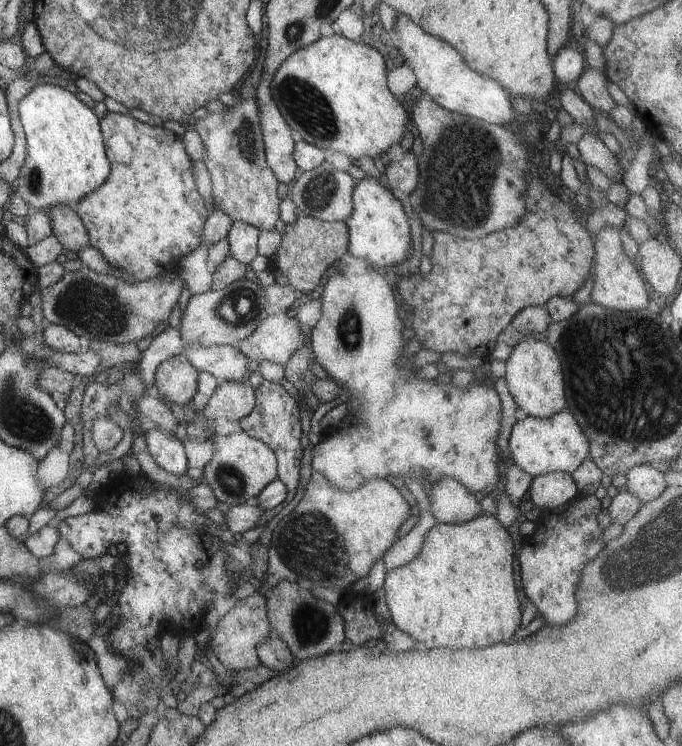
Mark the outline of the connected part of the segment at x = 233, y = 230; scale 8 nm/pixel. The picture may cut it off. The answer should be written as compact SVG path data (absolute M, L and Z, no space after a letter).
M233 222L227 235L230 256L240 264L250 265L259 254L257 250L259 234L254 226L250 226L246 222Z

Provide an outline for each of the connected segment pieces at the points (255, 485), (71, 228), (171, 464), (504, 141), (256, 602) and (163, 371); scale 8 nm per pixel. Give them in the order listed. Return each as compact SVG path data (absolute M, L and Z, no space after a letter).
M244 432L228 435L215 433L208 440L214 444L214 454L204 466L204 481L210 485L219 502L229 506L245 505L252 502L270 482L279 479L276 456L264 442Z
M58 204L48 210L51 218L52 235L62 244L64 250L80 252L89 246L87 229L75 212L75 207Z
M155 423L146 425L143 433L147 439L148 453L158 468L173 475L188 474L188 458L182 441L166 436Z
M419 94L416 97L415 103L410 110L410 117L414 119L418 131L420 131L420 138L422 139L424 146L421 155L417 157L419 180L418 186L414 188L414 192L409 195L410 204L412 205L411 208L415 215L422 223L424 223L424 226L426 226L428 230L431 230L431 232L440 230L440 232L446 232L453 236L458 236L459 238L466 238L466 240L474 241L476 238L484 238L484 236L488 236L488 234L491 234L492 232L518 224L518 220L520 220L522 214L526 212L526 210L524 210L524 192L526 192L526 188L524 188L524 186L526 186L524 178L526 178L526 174L530 173L530 161L533 160L533 154L528 150L528 147L524 142L518 140L518 136L516 136L512 127L507 128L507 126L492 125L483 122L482 120L475 120L474 118L460 115L459 113L454 113L450 110L445 110L442 106L436 104L436 102L433 102L429 96L423 94Z
M257 592L238 601L226 616L220 617L215 631L216 636L209 640L209 648L218 654L226 669L236 673L240 670L256 669L261 664L256 646L272 637L267 611L266 595Z
M177 355L162 362L155 373L155 388L166 404L188 405L197 394L199 371L188 358Z

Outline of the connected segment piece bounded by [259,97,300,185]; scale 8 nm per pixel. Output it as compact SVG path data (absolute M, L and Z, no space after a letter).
M271 98L263 99L260 106L260 124L266 140L266 161L276 174L278 182L291 185L300 169L294 160L294 138L290 126L282 118Z

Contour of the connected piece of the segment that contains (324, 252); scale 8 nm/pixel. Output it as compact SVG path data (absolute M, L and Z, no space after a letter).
M300 215L296 222L286 225L276 258L271 259L276 283L292 286L299 295L314 291L327 268L346 254L348 244L349 229L345 222L327 222Z

